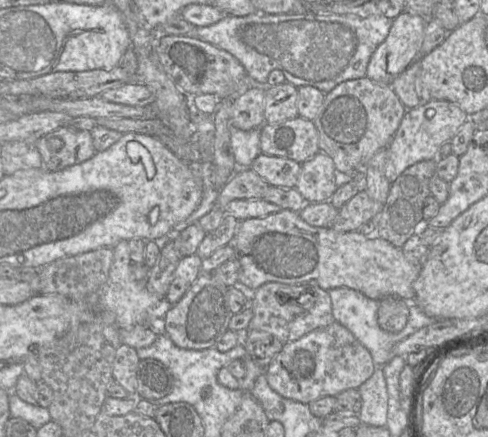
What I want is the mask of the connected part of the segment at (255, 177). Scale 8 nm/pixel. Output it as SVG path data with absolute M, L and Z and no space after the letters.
M239 168L220 189L216 206L223 208L232 200L262 199L269 184L250 168Z

